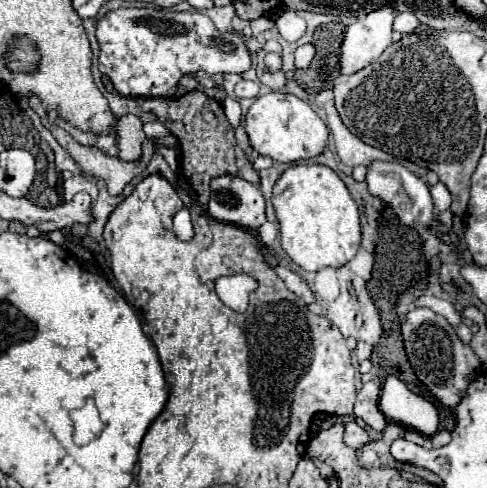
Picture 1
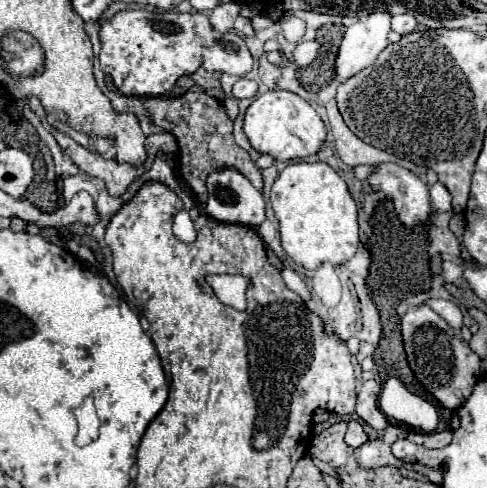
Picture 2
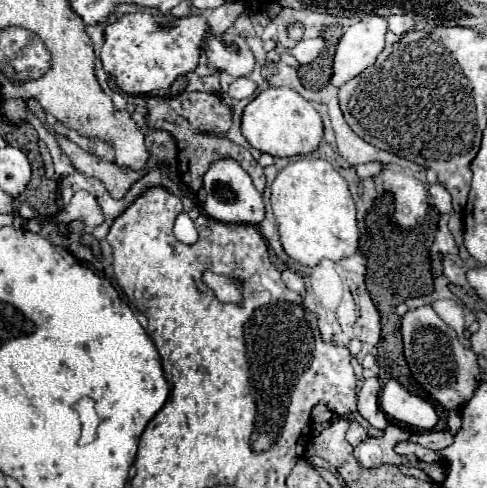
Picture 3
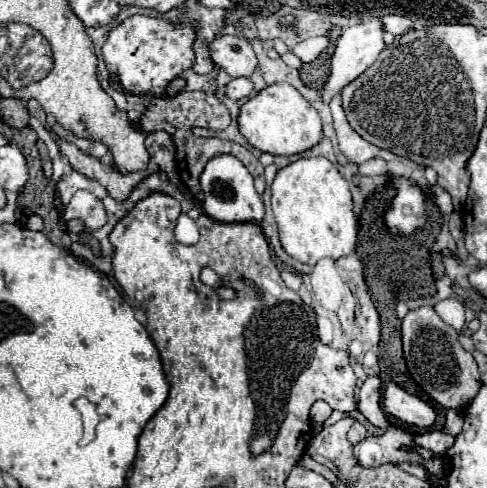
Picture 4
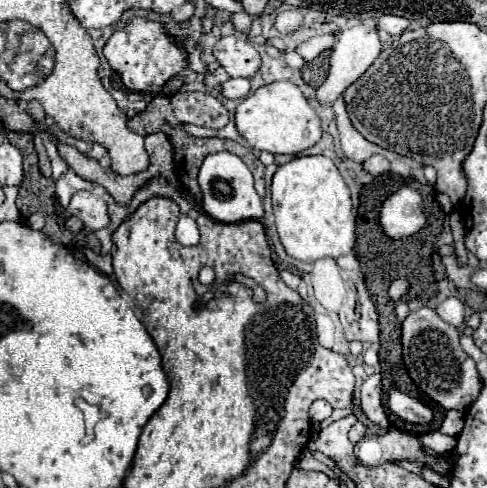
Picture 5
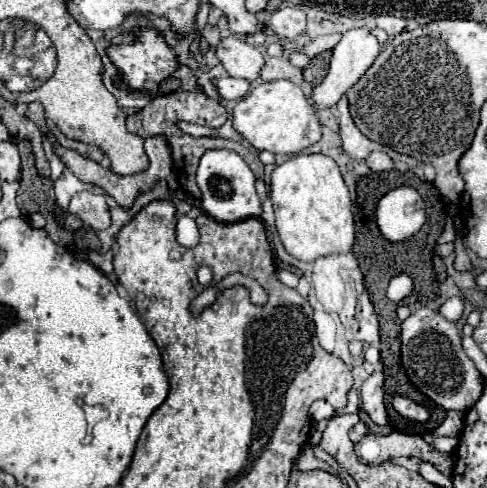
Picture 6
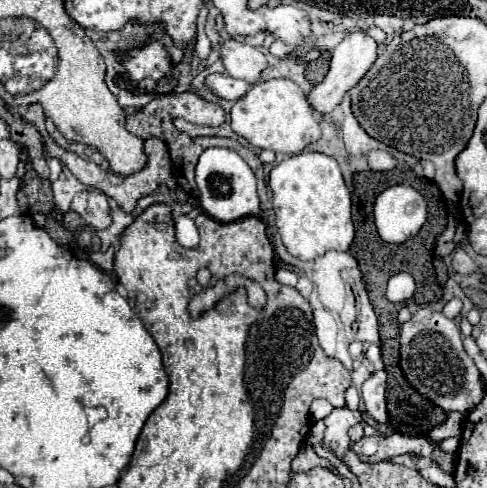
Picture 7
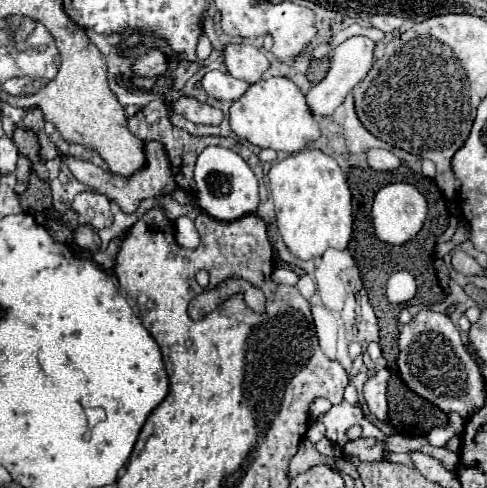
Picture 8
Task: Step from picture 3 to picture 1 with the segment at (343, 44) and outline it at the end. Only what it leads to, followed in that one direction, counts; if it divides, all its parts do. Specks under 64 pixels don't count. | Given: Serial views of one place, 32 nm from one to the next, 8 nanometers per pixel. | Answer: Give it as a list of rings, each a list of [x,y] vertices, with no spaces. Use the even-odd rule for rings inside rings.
[[[386,6],[366,14],[348,26],[342,54],[340,54],[340,72],[354,74],[376,60],[392,44],[392,24],[396,18],[396,8]]]

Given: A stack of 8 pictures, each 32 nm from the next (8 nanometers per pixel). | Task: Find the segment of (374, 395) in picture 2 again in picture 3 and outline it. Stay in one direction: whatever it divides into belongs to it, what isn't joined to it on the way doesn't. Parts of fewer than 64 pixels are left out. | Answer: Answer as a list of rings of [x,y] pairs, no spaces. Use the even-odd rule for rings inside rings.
[[[376,378],[366,380],[358,392],[358,412],[364,420],[368,420],[370,426],[384,430],[388,426],[388,420],[386,420],[386,414],[382,412],[380,404],[378,404],[378,396],[380,396],[378,380]]]

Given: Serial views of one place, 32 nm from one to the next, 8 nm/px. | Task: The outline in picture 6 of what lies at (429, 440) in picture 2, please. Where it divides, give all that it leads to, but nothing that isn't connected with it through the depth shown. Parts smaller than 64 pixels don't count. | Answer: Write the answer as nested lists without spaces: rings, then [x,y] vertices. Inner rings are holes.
[[[424,434],[424,442],[438,452],[454,452],[454,448],[458,446],[458,438],[448,438],[438,434]]]

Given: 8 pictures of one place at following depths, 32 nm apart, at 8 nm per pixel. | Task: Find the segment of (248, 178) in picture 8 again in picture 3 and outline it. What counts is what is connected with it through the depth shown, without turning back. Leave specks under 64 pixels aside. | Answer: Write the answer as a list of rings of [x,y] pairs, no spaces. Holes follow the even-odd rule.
[[[230,160],[214,162],[210,170],[204,174],[204,188],[208,192],[204,210],[214,220],[228,222],[228,224],[250,224],[250,226],[258,226],[264,220],[262,194],[254,188],[250,176],[236,162]]]

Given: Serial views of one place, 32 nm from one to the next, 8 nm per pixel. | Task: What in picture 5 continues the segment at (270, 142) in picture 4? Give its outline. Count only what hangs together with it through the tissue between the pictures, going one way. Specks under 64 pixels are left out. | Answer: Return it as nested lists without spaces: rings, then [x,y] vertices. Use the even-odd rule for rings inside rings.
[[[272,82],[254,90],[236,108],[236,128],[248,144],[270,154],[300,154],[322,138],[322,126],[316,110],[292,82]]]

